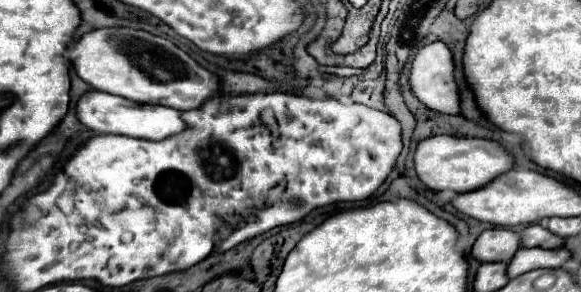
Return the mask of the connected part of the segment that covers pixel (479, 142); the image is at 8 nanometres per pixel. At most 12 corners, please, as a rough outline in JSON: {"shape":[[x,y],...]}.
{"shape":[[437,134],[413,162],[429,190],[481,188],[513,168],[501,144]]}

